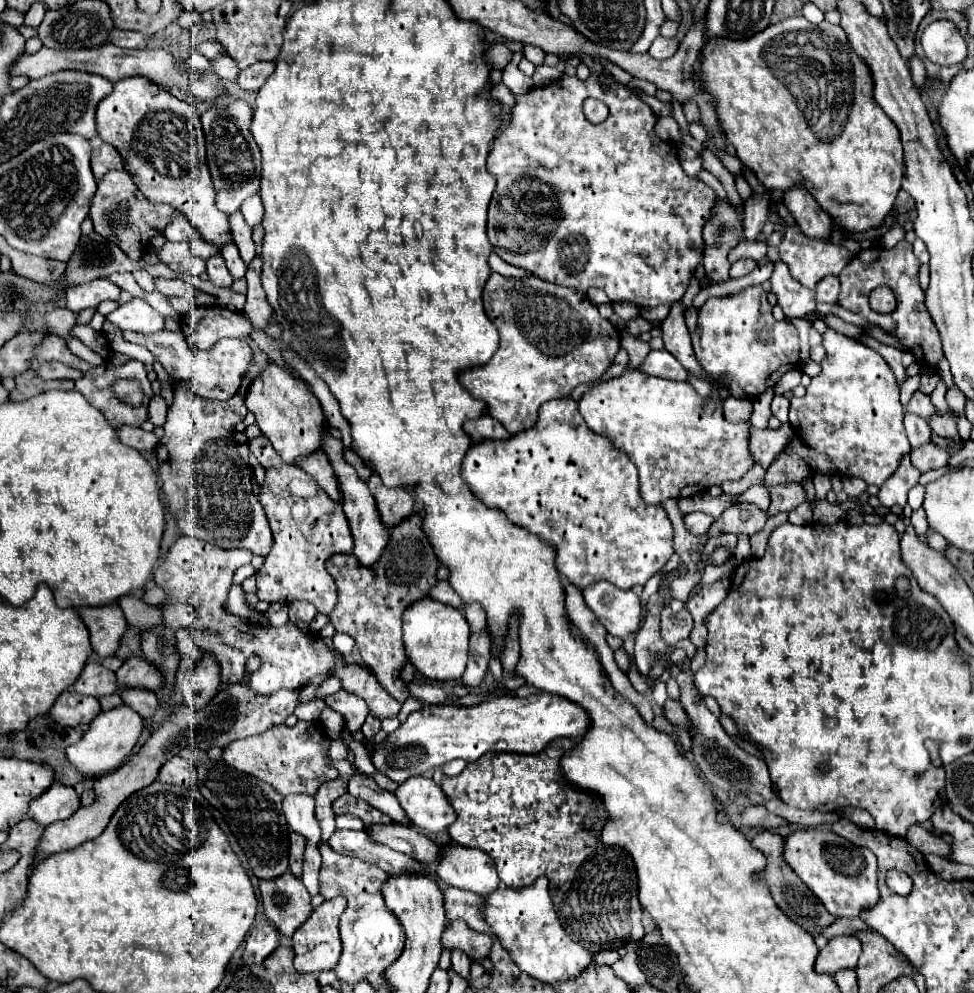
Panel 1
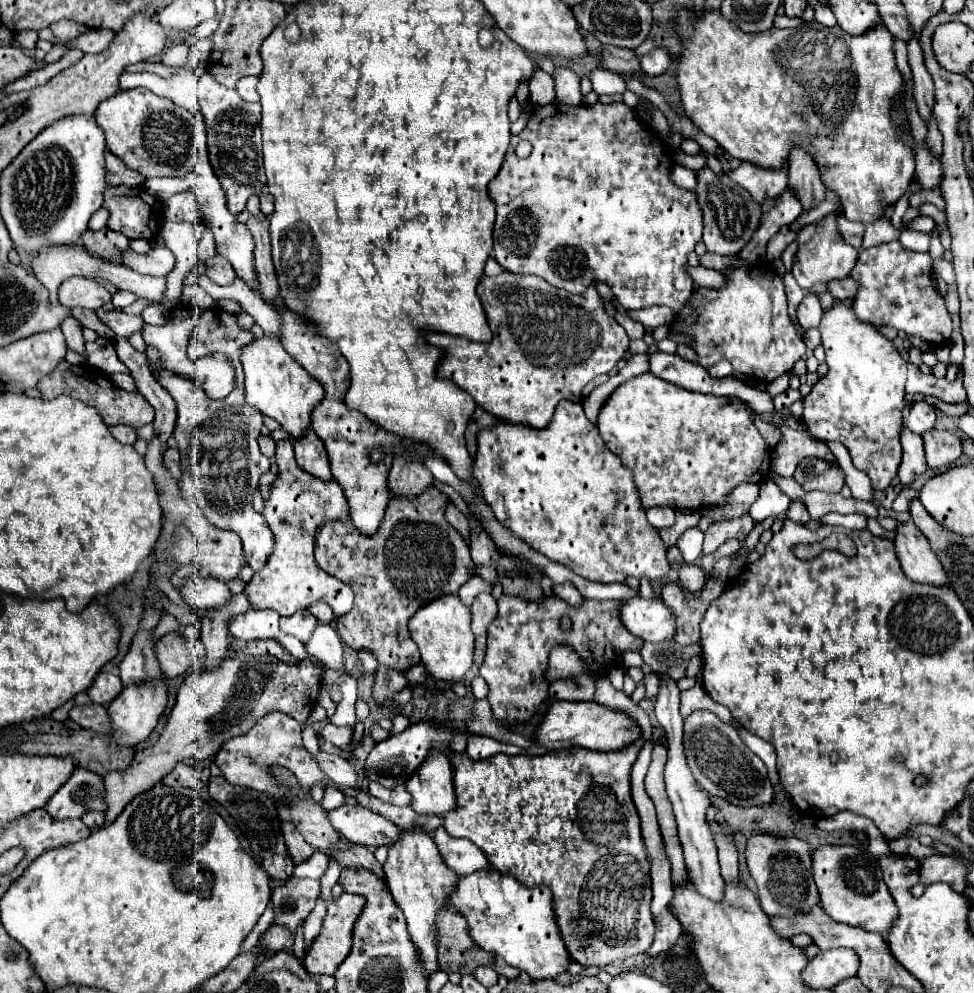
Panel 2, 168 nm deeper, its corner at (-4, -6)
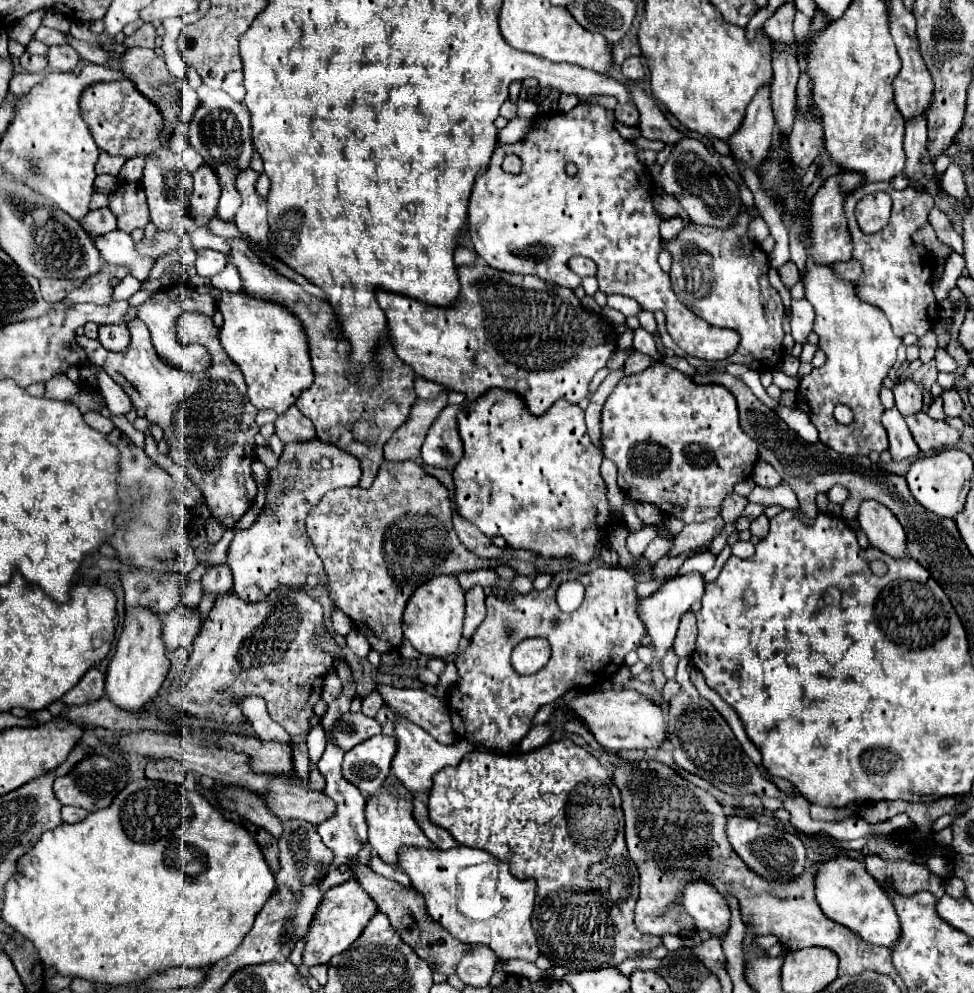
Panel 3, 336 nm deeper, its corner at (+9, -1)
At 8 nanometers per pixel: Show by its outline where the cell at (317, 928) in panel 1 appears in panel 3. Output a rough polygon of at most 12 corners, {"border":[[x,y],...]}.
{"border":[[354,878],[326,890],[302,962],[328,964],[378,908]]}

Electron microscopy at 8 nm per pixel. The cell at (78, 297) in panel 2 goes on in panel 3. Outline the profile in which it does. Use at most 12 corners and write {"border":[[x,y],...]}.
{"border":[[42,278],[44,300],[60,302],[70,290],[80,288],[84,280]]}

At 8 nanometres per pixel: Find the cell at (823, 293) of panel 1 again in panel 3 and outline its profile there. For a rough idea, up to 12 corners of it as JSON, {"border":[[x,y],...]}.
{"border":[[856,260],[830,266],[832,272],[848,282],[860,276]]}

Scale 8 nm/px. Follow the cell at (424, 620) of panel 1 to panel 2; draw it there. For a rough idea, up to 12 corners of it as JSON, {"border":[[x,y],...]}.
{"border":[[457,595],[419,609],[409,633],[429,675],[473,665],[471,611]]}

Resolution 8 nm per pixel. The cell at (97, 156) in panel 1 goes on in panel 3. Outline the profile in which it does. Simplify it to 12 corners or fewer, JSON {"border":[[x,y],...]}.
{"border":[[100,152],[96,174],[118,176],[126,158]]}

